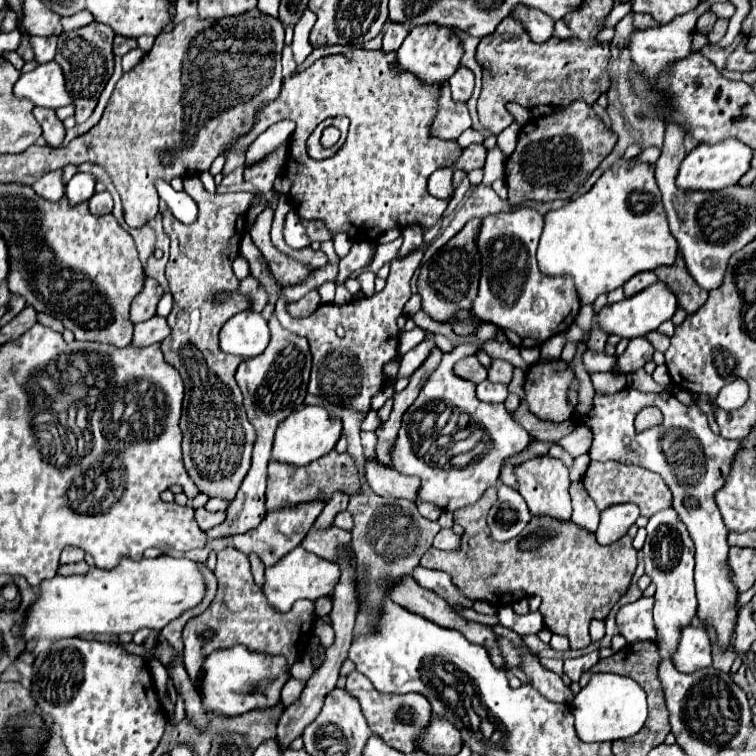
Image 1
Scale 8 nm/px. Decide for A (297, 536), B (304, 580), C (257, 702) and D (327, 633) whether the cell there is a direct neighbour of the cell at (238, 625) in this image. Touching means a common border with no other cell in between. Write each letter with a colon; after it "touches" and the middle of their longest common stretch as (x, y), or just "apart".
A: touches (238, 550)
B: touches (278, 609)
C: touches (245, 647)
D: touches (312, 625)

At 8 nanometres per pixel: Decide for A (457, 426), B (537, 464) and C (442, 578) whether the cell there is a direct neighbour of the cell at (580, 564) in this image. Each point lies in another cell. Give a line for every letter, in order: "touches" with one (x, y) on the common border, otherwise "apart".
A: touches (476, 501)
B: touches (551, 518)
C: touches (450, 578)

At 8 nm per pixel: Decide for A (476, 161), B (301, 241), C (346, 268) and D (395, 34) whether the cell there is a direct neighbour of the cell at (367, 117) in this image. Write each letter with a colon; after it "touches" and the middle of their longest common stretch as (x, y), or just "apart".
A: touches (456, 158)
B: touches (297, 213)
C: touches (363, 240)
D: touches (389, 53)

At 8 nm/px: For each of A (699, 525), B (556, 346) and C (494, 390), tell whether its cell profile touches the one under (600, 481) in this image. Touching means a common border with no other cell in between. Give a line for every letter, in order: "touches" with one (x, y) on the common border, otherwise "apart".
A: touches (645, 469)
B: apart
C: apart

